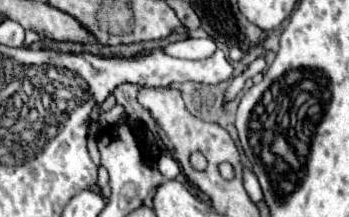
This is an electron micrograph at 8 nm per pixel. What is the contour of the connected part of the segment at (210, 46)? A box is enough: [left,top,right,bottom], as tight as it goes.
[164,39,216,59]

